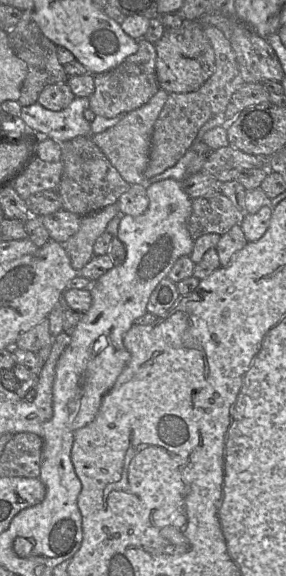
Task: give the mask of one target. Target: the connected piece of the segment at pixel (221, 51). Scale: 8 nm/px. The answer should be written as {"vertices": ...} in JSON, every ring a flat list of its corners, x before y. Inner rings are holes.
{"vertices":[[215,27,204,28,215,54,215,72,196,91,171,93,155,122,151,138,149,162,145,169,146,180,173,167,195,142,199,130,212,118,225,113,232,95,245,83,235,53,225,35]]}

